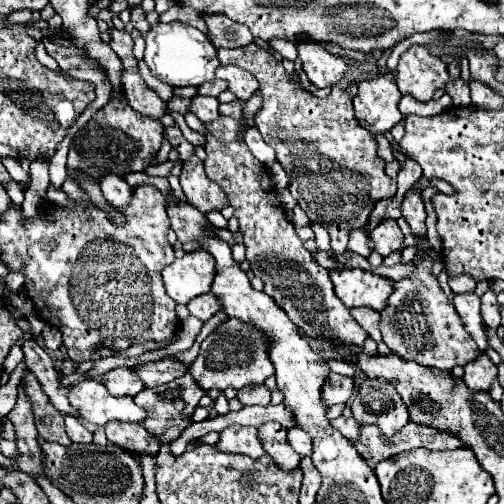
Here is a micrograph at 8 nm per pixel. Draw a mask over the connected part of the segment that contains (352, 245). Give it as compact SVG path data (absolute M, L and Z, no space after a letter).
M360 230L352 232L352 236L350 236L350 240L348 240L347 250L351 250L367 258L371 253L368 247L368 234L366 234L366 232L360 232Z

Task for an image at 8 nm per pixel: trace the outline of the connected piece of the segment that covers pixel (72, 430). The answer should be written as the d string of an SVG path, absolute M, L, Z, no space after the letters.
M64 416L66 432L72 442L92 442L92 432L86 430L76 416Z

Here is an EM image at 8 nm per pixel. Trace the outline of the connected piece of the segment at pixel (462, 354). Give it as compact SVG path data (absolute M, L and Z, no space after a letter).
M424 258L420 266L414 266L408 278L394 284L388 306L380 312L380 332L386 346L400 358L440 370L452 370L456 364L464 366L466 362L474 360L478 354L478 346L464 330L460 316L456 316L452 302L446 298L430 270L432 260Z

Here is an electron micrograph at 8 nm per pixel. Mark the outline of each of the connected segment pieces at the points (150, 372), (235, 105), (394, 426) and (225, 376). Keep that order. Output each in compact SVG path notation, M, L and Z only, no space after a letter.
M172 354L160 358L156 362L142 362L142 364L134 366L134 372L140 376L144 386L148 386L148 388L172 382L172 380L184 376L186 370L188 370L188 366Z
M234 100L230 104L220 104L220 114L236 118L236 120L242 120L242 116L244 116L244 104L246 104L244 100Z
M366 378L350 408L358 408L358 420L364 424L376 424L384 436L392 436L392 432L398 432L410 420L402 398L392 384L384 380Z
M230 318L230 320L226 320L226 324L222 324L222 326L218 326L202 344L200 344L200 354L198 354L198 358L192 362L192 366L190 366L190 370L188 370L190 374L192 374L192 378L200 384L200 388L202 390L226 390L228 386L230 388L244 388L246 384L262 384L268 376L272 376L274 374L274 366L272 366L272 362L270 362L270 358L268 358L268 342L266 342L266 338L262 336L262 334L258 334L258 332L254 332L252 328L248 328L246 324L242 324L240 320L236 320L236 318Z

